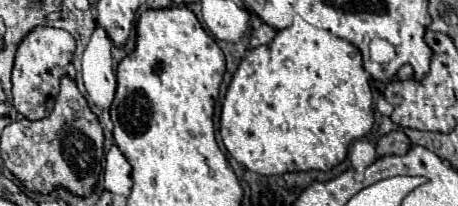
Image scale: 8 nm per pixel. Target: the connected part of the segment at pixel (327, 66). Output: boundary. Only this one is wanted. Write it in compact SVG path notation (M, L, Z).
M296 16L294 24L290 28L280 30L270 44L252 48L244 56L244 60L240 62L240 66L238 66L238 70L236 70L230 86L228 86L224 104L222 104L220 134L222 134L222 142L224 142L226 150L230 152L230 156L236 162L240 162L242 166L246 166L248 170L252 170L256 174L262 174L262 176L284 174L284 172L302 172L302 170L332 170L336 164L340 164L346 158L348 146L354 140L358 140L358 138L362 138L370 132L374 124L374 112L372 90L370 90L370 76L362 68L362 54L358 52L358 48L354 48L348 40L342 40L342 38L338 38L338 36L326 32L326 30L320 30L320 28L308 24L306 20L302 20L300 16Z

